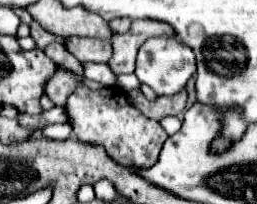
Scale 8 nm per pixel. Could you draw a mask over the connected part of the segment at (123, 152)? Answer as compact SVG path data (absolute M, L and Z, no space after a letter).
M77 84L75 92L67 100L65 112L79 142L103 146L107 154L125 168L151 168L167 140L167 132L159 126L159 122L143 116L129 102L127 94L117 88L91 90L85 84Z

